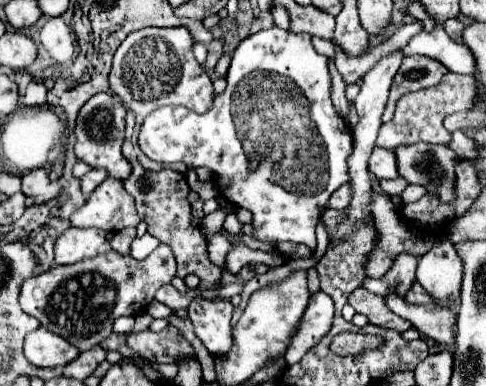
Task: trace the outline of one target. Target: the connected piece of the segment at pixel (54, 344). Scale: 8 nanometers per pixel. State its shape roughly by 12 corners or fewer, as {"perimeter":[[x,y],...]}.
{"perimeter":[[47,328],[25,336],[37,368],[69,364],[79,350]]}

